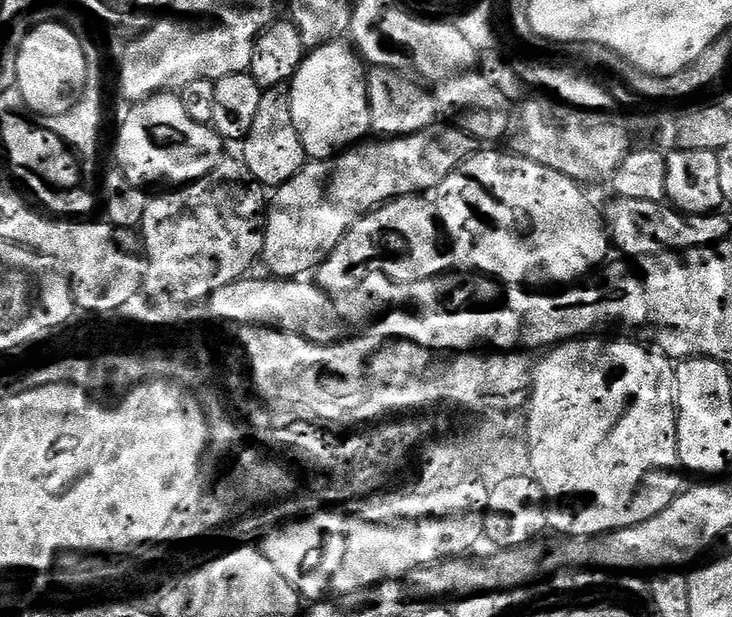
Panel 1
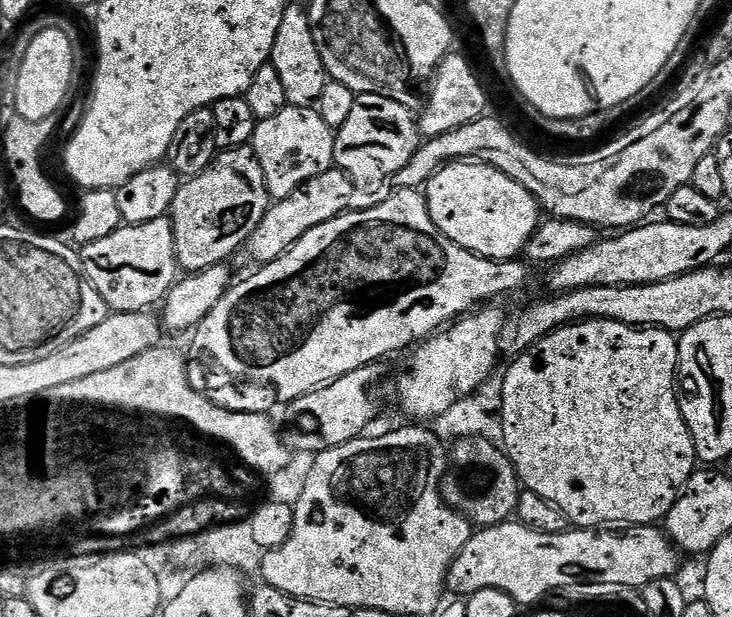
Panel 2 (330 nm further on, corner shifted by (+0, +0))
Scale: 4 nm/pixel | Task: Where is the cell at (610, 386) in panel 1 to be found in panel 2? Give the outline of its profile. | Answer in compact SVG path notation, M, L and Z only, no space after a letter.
M582 320L579 324L568 324L551 332L530 348L525 348L520 356L502 376L502 447L510 463L514 466L516 476L527 491L554 502L562 514L566 514L569 525L580 530L600 530L605 526L639 526L655 525L667 517L680 493L684 491L692 473L697 471L698 461L696 447L690 430L682 418L680 398L678 395L678 365L680 363L680 346L673 333L662 328L636 328L632 324L623 324L613 320Z

